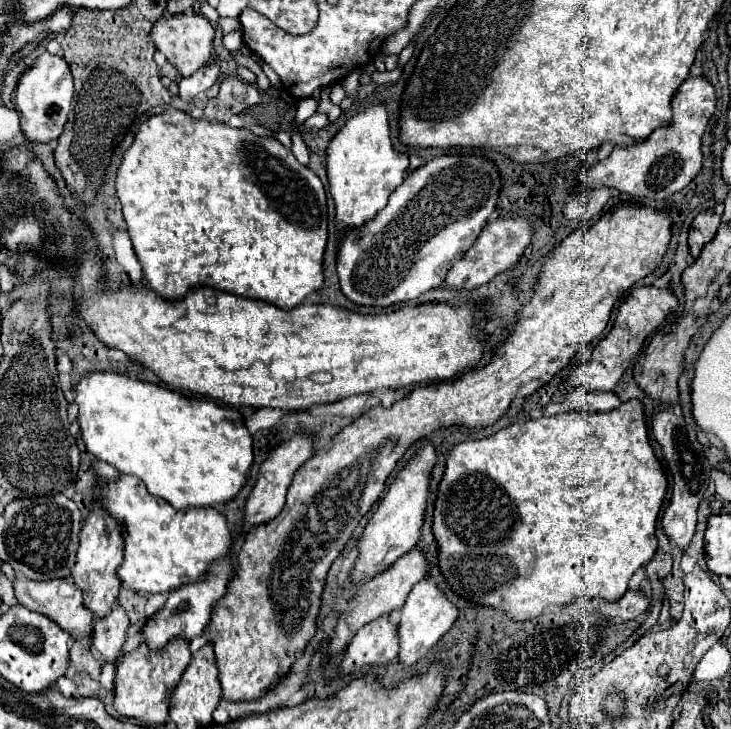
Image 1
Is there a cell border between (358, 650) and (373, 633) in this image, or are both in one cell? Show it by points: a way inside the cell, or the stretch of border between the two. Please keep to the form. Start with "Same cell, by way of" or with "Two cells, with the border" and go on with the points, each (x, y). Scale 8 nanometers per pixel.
Same cell, by way of (366, 643)

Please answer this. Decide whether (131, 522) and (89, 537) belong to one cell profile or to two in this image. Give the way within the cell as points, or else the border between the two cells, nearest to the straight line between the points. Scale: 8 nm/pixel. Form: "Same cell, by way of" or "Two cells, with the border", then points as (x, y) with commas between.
Two cells, with the border (94, 504), (99, 509), (104, 509), (105, 513), (109, 514), (109, 517), (114, 517), (121, 524), (124, 553), (123, 562), (116, 570), (121, 587)

